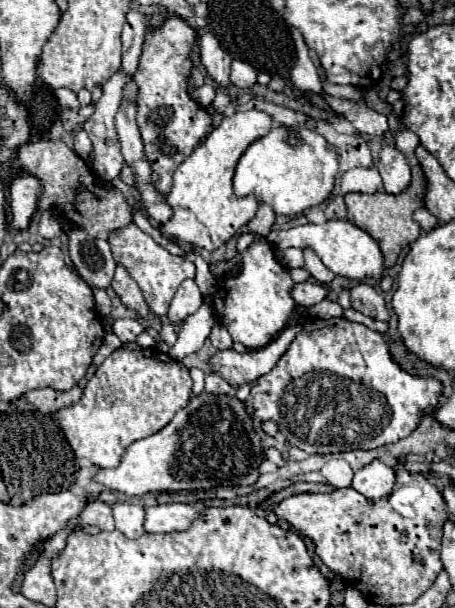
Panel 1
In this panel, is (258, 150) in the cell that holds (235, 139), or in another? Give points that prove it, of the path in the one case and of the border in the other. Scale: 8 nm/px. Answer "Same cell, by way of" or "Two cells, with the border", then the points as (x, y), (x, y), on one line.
Two cells, with the border (232, 182), (236, 164), (242, 157), (242, 154), (244, 154), (244, 150), (254, 140), (265, 136), (273, 128), (274, 124)

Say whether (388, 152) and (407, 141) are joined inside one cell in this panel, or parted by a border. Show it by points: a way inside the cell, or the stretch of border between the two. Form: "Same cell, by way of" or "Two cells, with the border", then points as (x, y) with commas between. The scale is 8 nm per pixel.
Two cells, with the border (383, 191), (388, 194), (399, 194), (410, 185), (410, 165), (404, 154), (393, 143)

